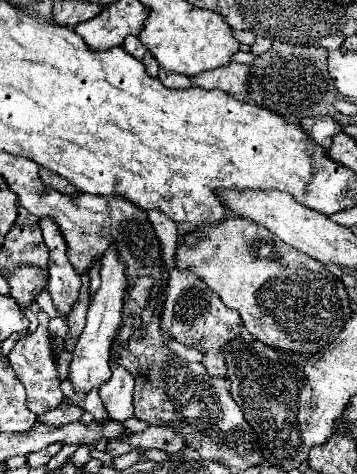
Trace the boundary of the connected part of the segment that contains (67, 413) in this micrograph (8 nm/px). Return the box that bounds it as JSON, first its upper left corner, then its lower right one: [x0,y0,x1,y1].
[38,404,84,426]

